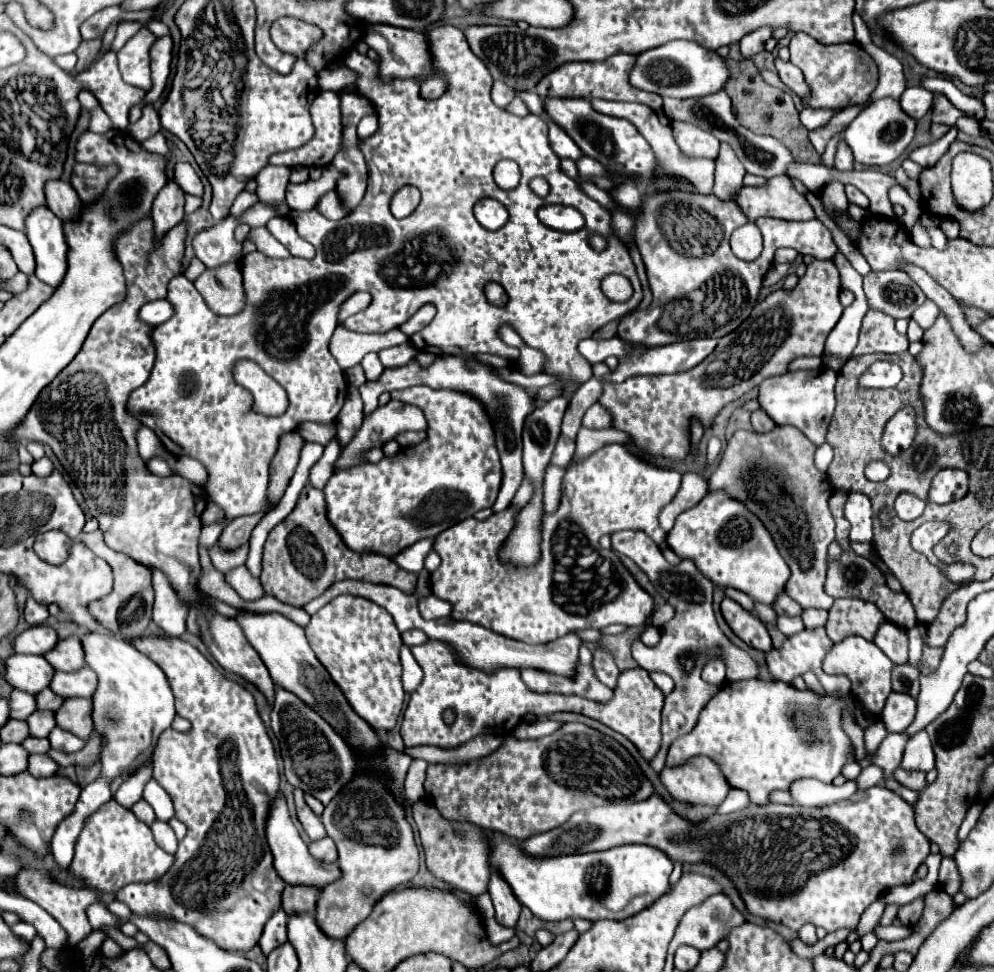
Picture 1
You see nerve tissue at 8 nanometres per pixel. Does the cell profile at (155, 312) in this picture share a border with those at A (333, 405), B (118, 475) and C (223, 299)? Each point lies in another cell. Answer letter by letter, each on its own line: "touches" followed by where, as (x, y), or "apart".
A: touches (170, 316)
B: touches (142, 306)
C: apart

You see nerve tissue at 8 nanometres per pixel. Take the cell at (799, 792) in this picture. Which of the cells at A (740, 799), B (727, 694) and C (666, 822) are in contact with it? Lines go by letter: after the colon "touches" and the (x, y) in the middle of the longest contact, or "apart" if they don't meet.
A: apart
B: touches (809, 777)
C: touches (826, 804)

